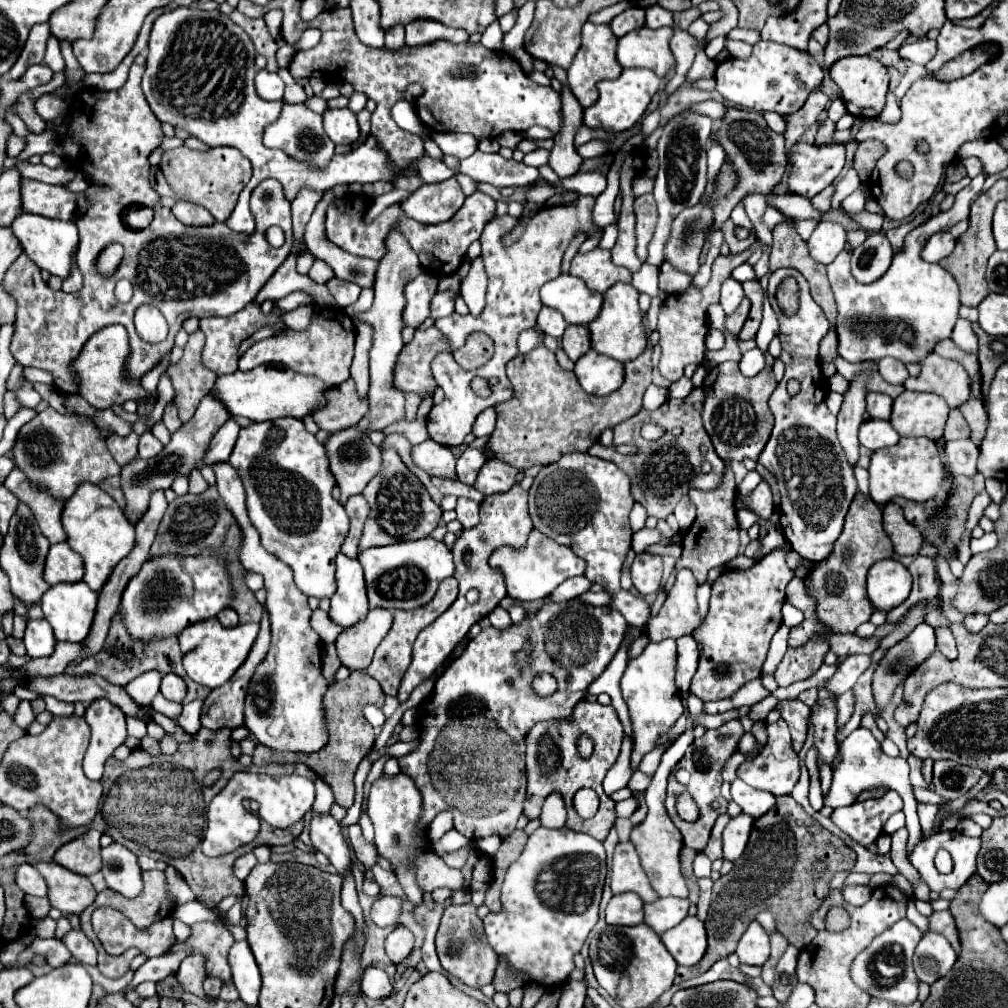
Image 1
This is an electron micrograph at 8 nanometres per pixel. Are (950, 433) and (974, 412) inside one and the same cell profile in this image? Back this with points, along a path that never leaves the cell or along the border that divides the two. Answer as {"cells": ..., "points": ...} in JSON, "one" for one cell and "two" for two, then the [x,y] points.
{"cells":"two","points":[[960,408],[962,415],[964,415],[966,421],[968,422],[968,425],[970,426],[970,437]]}

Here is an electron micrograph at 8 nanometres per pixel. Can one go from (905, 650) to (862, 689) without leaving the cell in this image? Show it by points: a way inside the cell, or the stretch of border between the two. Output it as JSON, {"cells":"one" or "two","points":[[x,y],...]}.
{"cells":"two","points":[[877,716],[878,707],[876,707],[874,695],[872,695],[872,677],[874,677],[874,671],[880,665],[880,661],[884,659],[888,649]]}

